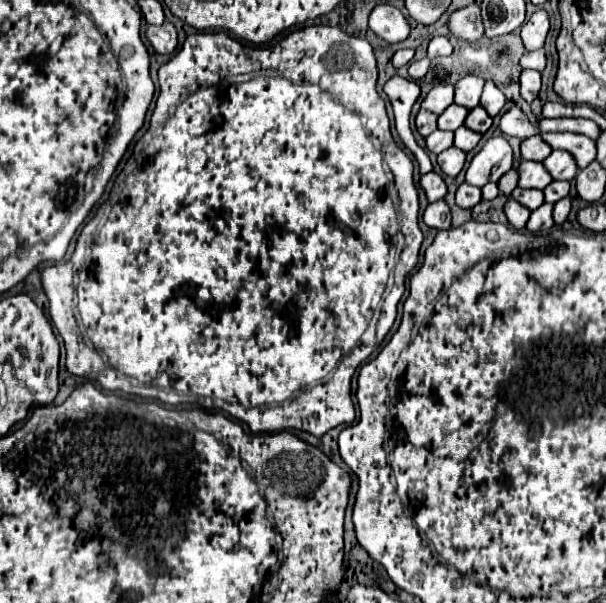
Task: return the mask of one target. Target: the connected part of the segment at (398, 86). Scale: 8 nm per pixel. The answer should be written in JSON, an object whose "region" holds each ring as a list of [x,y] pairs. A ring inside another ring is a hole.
{"region":[[[392,76],[386,84],[384,84],[384,92],[390,98],[390,104],[394,108],[394,118],[396,118],[396,130],[400,140],[404,142],[404,146],[414,154],[414,158],[418,160],[420,166],[420,174],[426,174],[432,170],[432,162],[426,154],[424,148],[420,148],[412,136],[410,130],[410,110],[414,106],[414,102],[420,96],[420,86],[418,82],[410,80],[410,78],[400,78],[400,76]]]}

